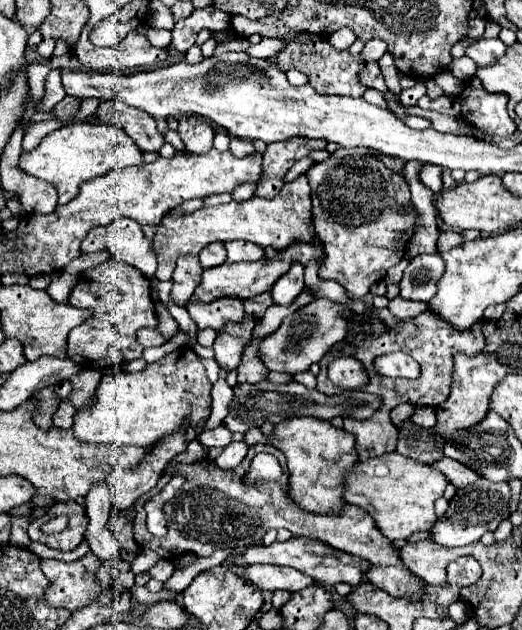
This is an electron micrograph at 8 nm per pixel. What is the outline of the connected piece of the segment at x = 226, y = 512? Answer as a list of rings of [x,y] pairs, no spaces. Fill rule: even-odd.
[[[255,444],[249,450],[247,458],[235,470],[221,470],[211,458],[203,458],[203,460],[197,460],[195,464],[185,466],[185,474],[187,474],[187,480],[183,484],[183,492],[177,492],[175,498],[169,504],[165,504],[165,516],[169,522],[167,536],[137,538],[139,546],[151,548],[163,558],[175,558],[185,552],[193,552],[197,556],[211,556],[219,548],[235,550],[235,548],[247,548],[251,544],[261,544],[263,534],[267,530],[287,528],[293,536],[317,538],[337,550],[369,560],[371,562],[371,570],[367,572],[369,582],[385,590],[387,594],[395,598],[407,598],[409,602],[423,600],[425,582],[417,574],[411,574],[411,570],[405,566],[403,558],[399,556],[399,550],[391,544],[389,538],[381,534],[375,520],[363,508],[347,506],[339,516],[321,516],[313,512],[303,512],[287,496],[289,473],[285,454],[279,448],[271,444]],[[259,448],[279,458],[284,474],[277,482],[255,484],[247,488],[241,484],[241,478],[247,472],[249,462],[255,456],[255,452],[259,452]]]

